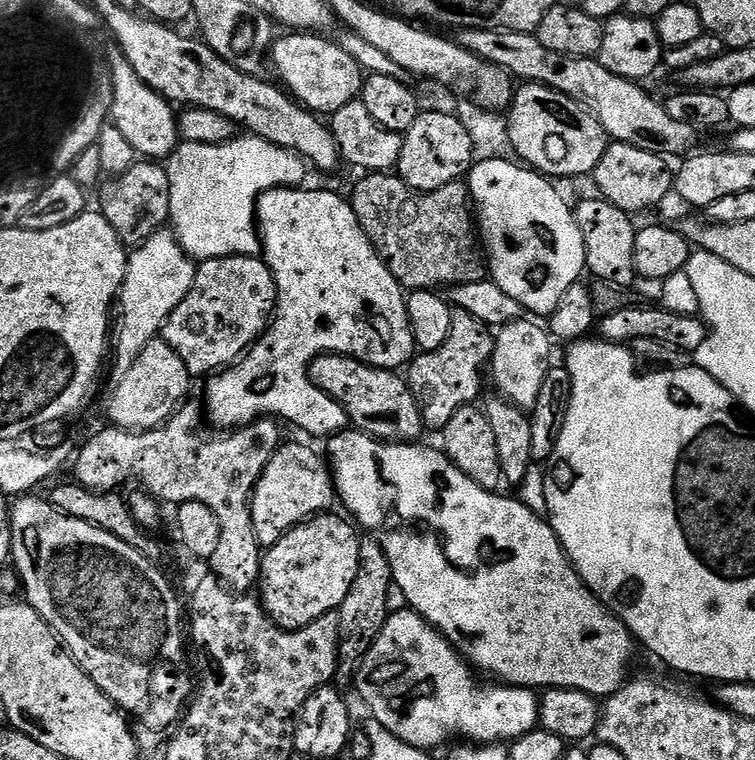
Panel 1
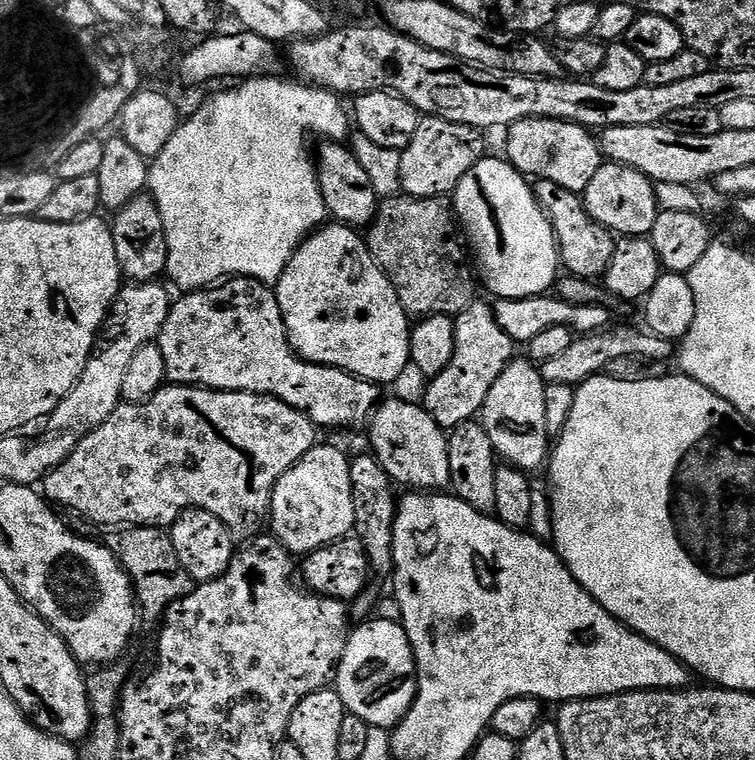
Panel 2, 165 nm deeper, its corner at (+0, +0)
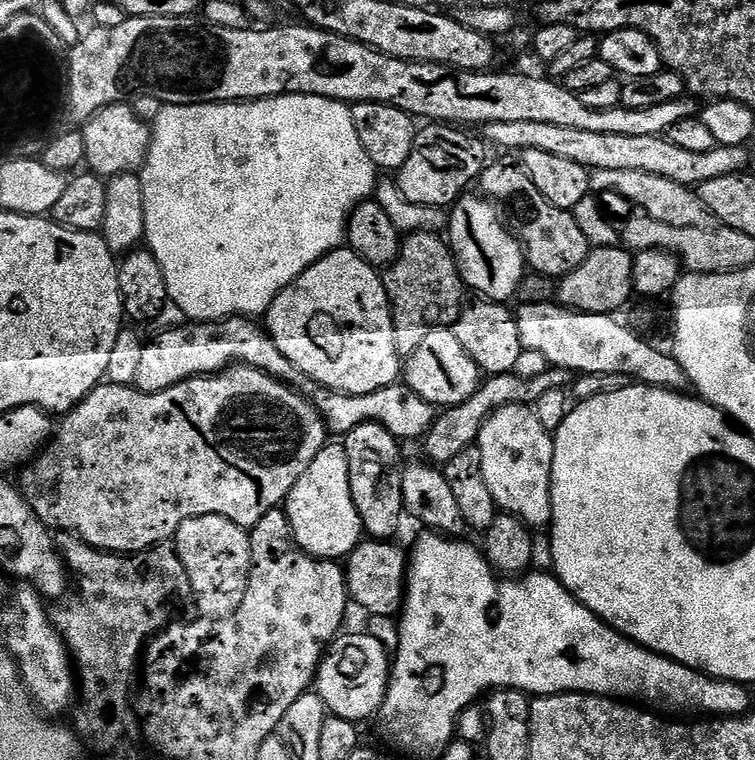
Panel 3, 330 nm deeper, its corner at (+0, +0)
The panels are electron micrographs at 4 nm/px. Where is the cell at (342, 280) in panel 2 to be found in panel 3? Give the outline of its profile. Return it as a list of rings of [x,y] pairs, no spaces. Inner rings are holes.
[[[347,246],[335,248],[333,252],[328,252],[318,262],[314,262],[308,269],[299,276],[290,286],[286,286],[274,298],[274,302],[266,313],[266,331],[272,337],[272,341],[278,346],[280,353],[286,358],[290,358],[290,362],[298,370],[302,370],[308,376],[309,380],[315,380],[321,388],[330,388],[333,392],[339,394],[354,394],[361,396],[362,394],[370,394],[374,390],[382,390],[386,386],[397,383],[402,376],[402,357],[396,339],[394,338],[394,322],[392,321],[392,306],[388,303],[388,295],[384,289],[384,282],[381,273],[377,271],[373,265],[368,264]]]

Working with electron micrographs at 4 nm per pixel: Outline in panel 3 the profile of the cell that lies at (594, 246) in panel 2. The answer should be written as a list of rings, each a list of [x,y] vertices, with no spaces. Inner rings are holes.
[[[515,159],[495,160],[481,172],[478,188],[481,188],[479,191],[485,200],[502,210],[507,227],[520,241],[520,247],[524,250],[527,267],[544,276],[563,278],[578,266],[582,266],[582,262],[586,262],[588,257],[590,245],[586,234],[578,230],[575,215],[551,204],[538,190],[538,186],[530,182],[530,178]]]

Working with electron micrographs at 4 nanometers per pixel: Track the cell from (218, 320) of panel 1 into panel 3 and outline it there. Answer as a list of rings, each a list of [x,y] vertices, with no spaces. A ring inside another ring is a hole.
[[[229,316],[227,320],[210,320],[207,322],[183,322],[177,328],[168,328],[157,340],[149,339],[142,350],[142,359],[138,366],[135,387],[141,392],[161,392],[170,386],[182,383],[183,380],[191,380],[193,376],[203,376],[205,374],[215,374],[231,368],[238,364],[249,364],[252,368],[258,368],[269,376],[275,376],[278,380],[283,380],[285,384],[299,390],[307,399],[312,401],[313,406],[320,411],[324,423],[329,433],[338,434],[343,438],[349,432],[355,430],[363,424],[381,424],[390,430],[397,440],[407,442],[407,440],[423,441],[431,431],[438,415],[437,409],[422,394],[414,394],[414,390],[407,382],[397,382],[386,386],[382,390],[374,390],[370,394],[355,396],[354,394],[335,393],[330,388],[321,388],[315,380],[309,380],[306,373],[298,370],[280,353],[280,350],[272,337],[268,335],[263,327],[260,328],[255,319],[246,316]]]

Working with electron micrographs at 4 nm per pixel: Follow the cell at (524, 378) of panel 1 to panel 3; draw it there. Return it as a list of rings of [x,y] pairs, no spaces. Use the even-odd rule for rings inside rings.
[[[523,404],[499,408],[484,424],[478,437],[480,469],[484,481],[494,494],[501,513],[523,520],[529,528],[547,529],[552,523],[552,467],[554,466],[553,433],[538,422],[535,411]]]

